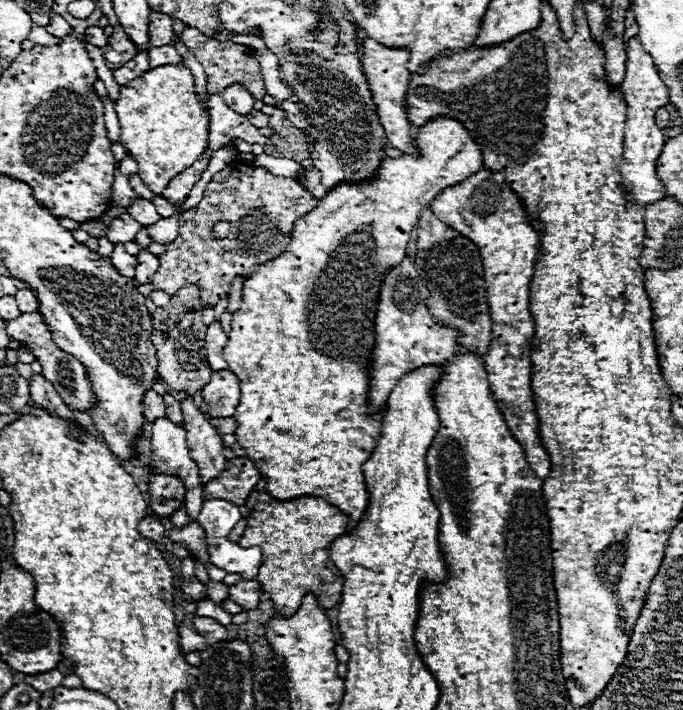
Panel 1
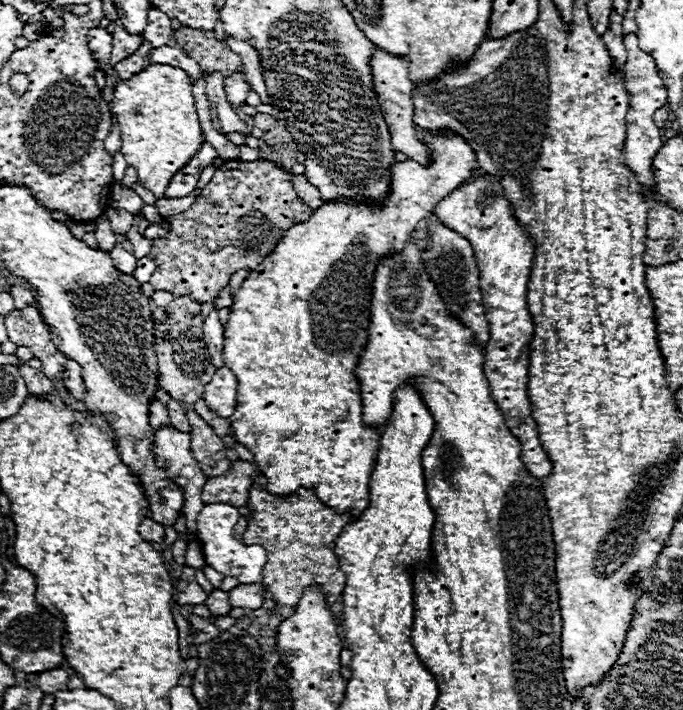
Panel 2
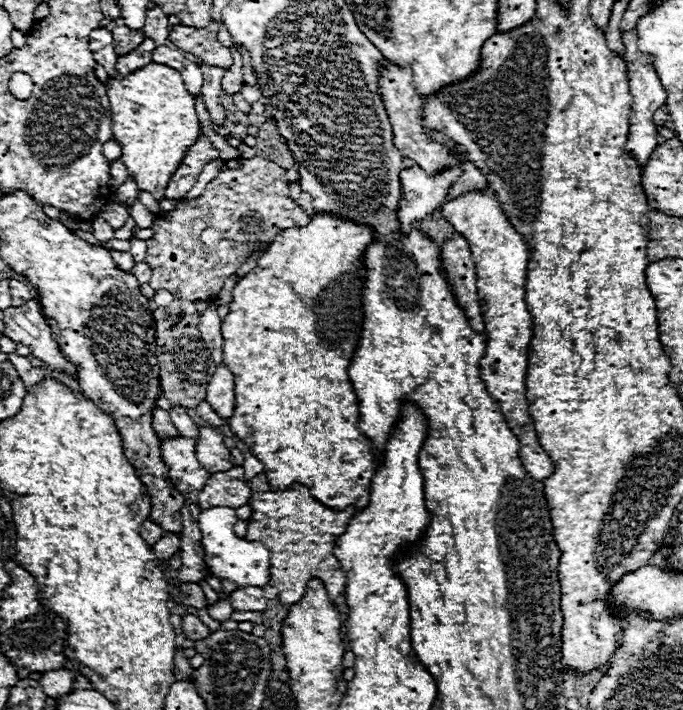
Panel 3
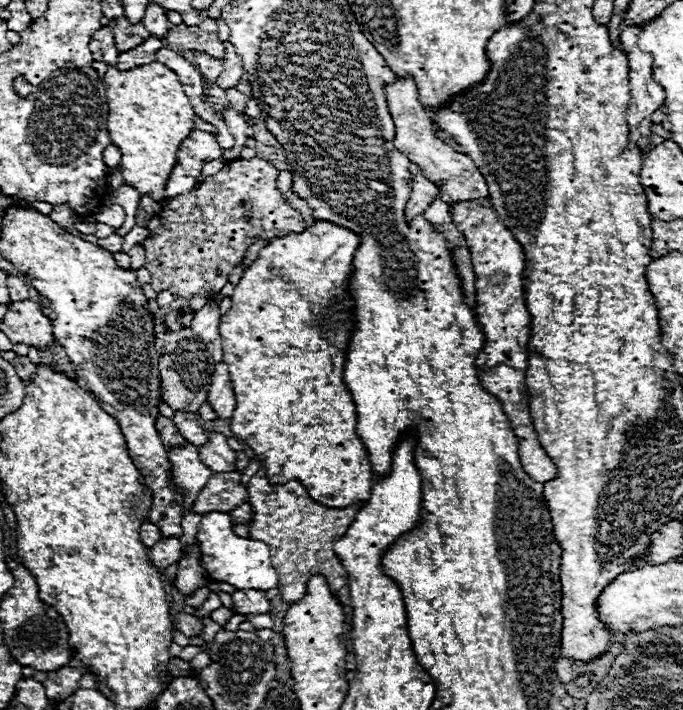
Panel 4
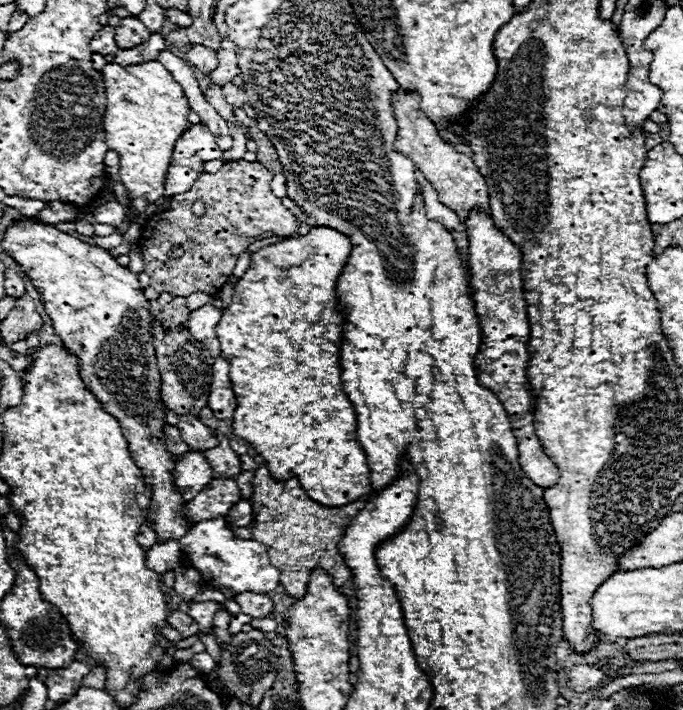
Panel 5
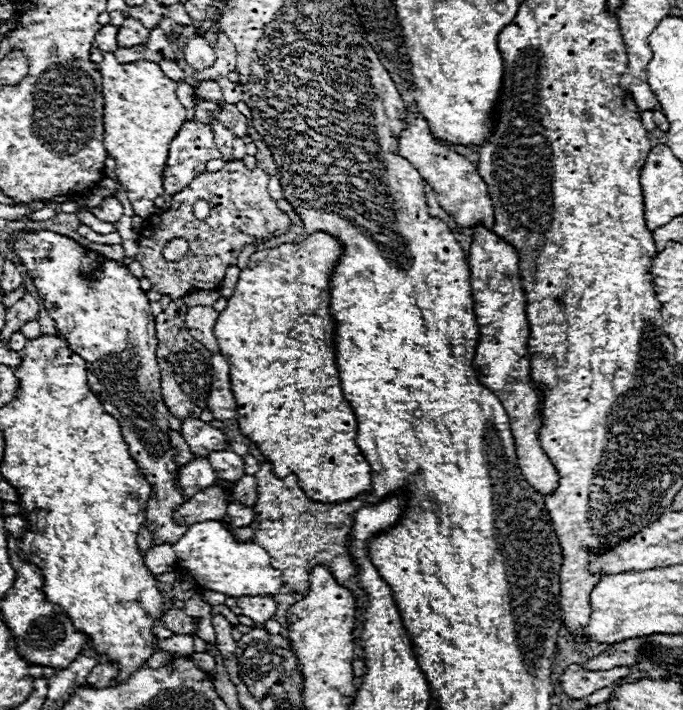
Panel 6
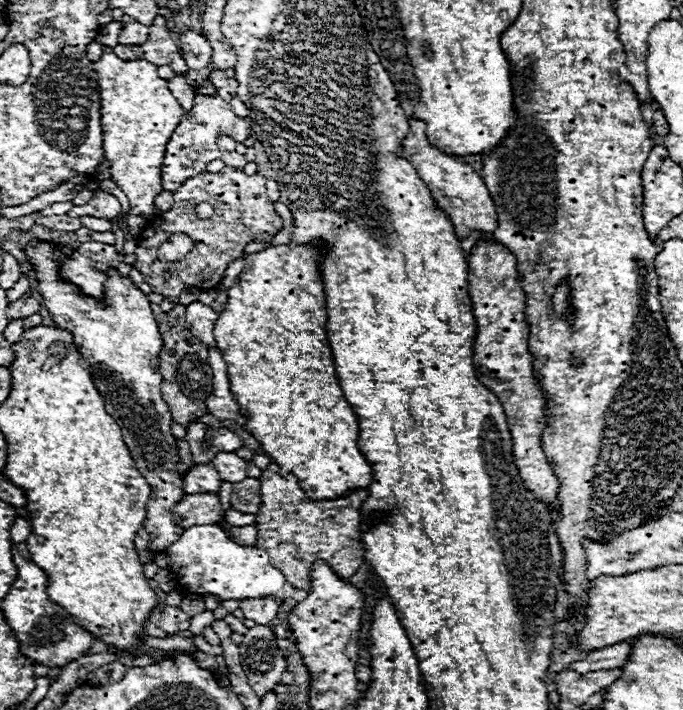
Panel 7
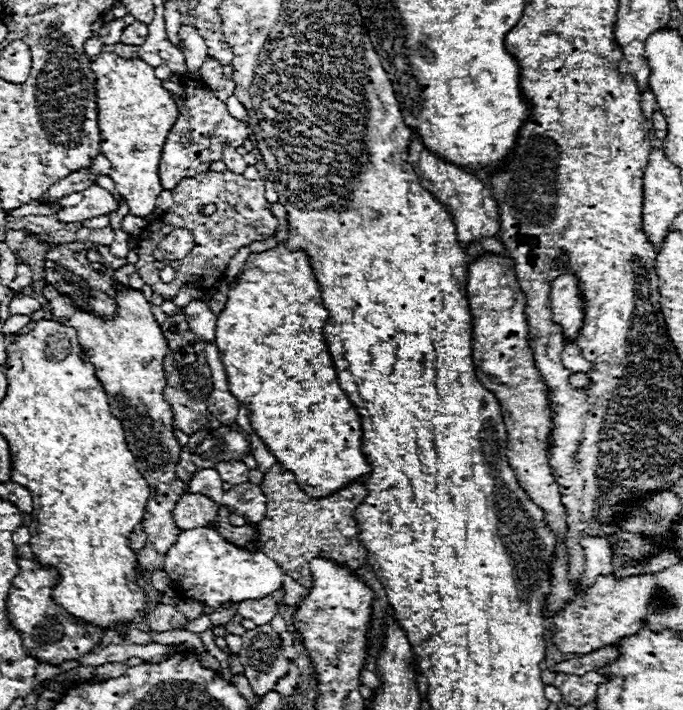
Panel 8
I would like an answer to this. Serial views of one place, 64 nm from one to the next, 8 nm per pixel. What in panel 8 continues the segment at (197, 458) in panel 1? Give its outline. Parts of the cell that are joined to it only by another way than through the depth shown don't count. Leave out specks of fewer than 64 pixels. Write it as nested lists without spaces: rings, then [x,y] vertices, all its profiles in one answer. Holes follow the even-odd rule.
[[[224,460],[216,464],[220,478],[228,484],[244,484],[248,482],[248,466],[242,460]]]

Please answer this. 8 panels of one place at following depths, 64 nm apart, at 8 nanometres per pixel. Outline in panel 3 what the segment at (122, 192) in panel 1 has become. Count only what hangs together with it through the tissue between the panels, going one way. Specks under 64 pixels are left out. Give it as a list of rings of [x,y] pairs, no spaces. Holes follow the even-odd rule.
[[[136,200],[132,206],[128,206],[126,210],[128,210],[130,216],[136,220],[136,226],[138,226],[138,228],[150,228],[150,226],[152,226],[154,216],[152,216],[138,200]]]

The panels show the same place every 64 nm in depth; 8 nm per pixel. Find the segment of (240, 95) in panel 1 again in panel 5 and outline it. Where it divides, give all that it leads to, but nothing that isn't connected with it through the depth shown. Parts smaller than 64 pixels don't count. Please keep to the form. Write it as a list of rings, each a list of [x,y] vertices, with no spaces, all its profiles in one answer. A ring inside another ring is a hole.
[[[222,38],[222,48],[218,50],[218,58],[220,58],[220,66],[210,74],[210,78],[214,84],[224,86],[224,84],[232,82],[234,76],[240,74],[236,46],[228,38]]]

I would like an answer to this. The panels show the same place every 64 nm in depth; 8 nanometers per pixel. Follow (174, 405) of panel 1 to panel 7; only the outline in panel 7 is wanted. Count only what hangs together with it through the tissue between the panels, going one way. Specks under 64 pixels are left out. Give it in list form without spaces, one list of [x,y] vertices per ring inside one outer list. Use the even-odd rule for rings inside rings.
[[[190,422],[186,426],[186,442],[190,444],[194,464],[212,462],[218,452],[236,452],[242,446],[238,436],[228,428],[212,428],[202,422]]]

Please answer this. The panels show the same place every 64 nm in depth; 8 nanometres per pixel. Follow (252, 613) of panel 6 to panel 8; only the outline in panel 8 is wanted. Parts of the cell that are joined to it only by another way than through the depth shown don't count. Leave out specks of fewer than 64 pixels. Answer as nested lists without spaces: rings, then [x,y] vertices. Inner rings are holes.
[[[272,596],[260,598],[260,600],[248,600],[238,604],[238,614],[242,614],[246,620],[252,620],[256,626],[268,624],[278,614],[278,604]]]

